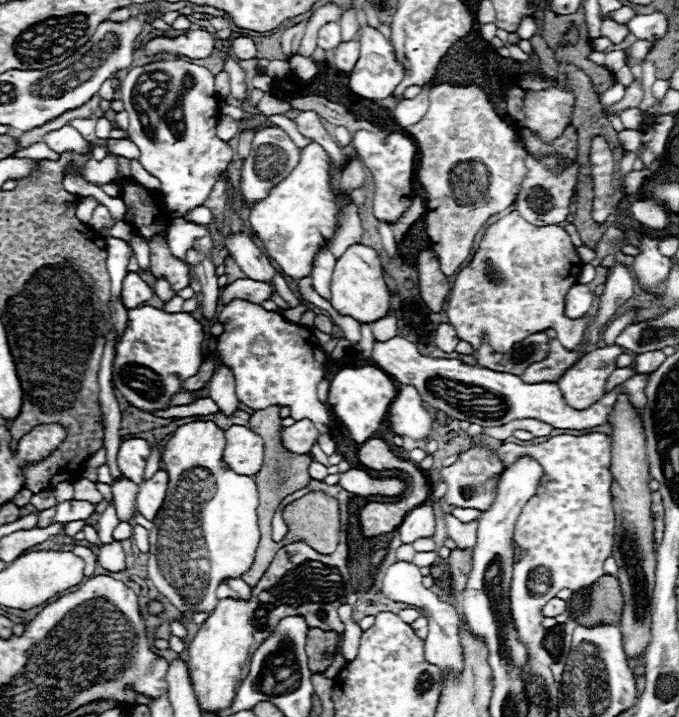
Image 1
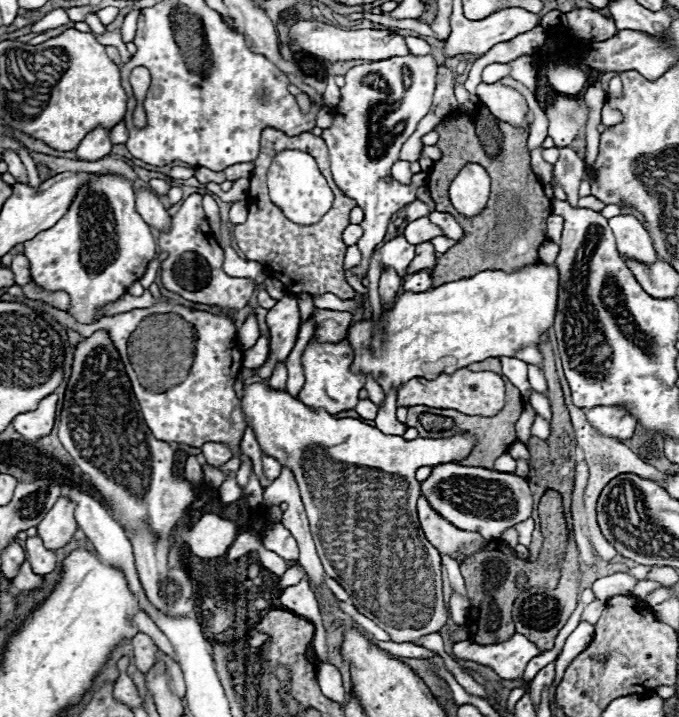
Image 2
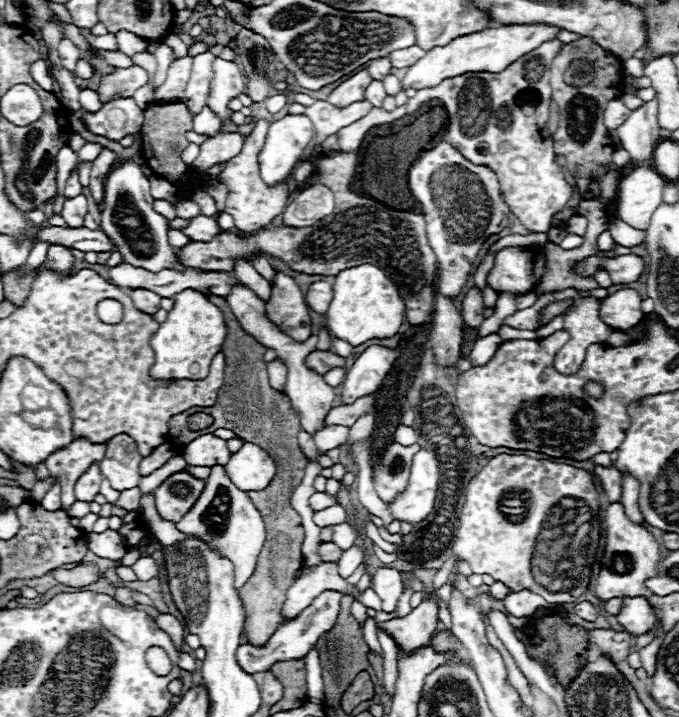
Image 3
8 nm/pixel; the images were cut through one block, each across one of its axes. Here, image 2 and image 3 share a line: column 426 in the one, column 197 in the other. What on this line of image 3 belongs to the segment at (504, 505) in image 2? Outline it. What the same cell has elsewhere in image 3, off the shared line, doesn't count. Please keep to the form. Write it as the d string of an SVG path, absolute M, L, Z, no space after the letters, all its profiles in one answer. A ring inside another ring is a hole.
M186 470L172 474L166 478L154 492L154 504L158 514L168 522L178 522L190 508L194 508L196 500L200 498L206 480L194 478Z

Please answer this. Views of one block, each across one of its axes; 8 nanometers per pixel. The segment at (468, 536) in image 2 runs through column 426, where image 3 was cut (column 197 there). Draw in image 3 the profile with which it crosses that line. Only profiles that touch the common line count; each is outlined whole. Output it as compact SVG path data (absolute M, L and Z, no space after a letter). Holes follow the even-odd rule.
M212 466L212 472L206 480L206 488L194 508L176 524L176 528L188 536L200 538L202 542L216 548L224 558L234 564L234 588L242 588L252 576L258 556L264 546L264 520L256 506L250 502L248 494L238 490L232 480L224 474L224 466Z

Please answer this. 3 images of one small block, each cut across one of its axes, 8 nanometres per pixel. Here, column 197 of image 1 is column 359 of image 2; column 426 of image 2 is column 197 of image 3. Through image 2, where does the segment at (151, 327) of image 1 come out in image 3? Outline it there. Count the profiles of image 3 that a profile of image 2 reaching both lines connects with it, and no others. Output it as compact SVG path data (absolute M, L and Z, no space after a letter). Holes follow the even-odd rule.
M184 290L174 296L174 308L168 312L166 322L160 324L158 332L150 338L156 354L156 362L150 370L156 380L188 378L200 380L208 376L212 358L220 352L226 338L226 322L220 308L216 308L206 294L198 290Z

